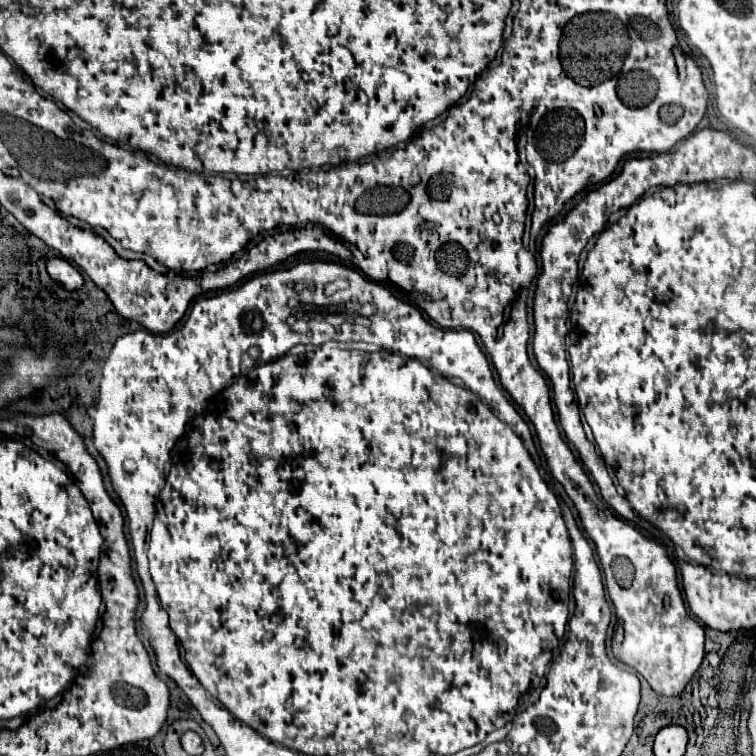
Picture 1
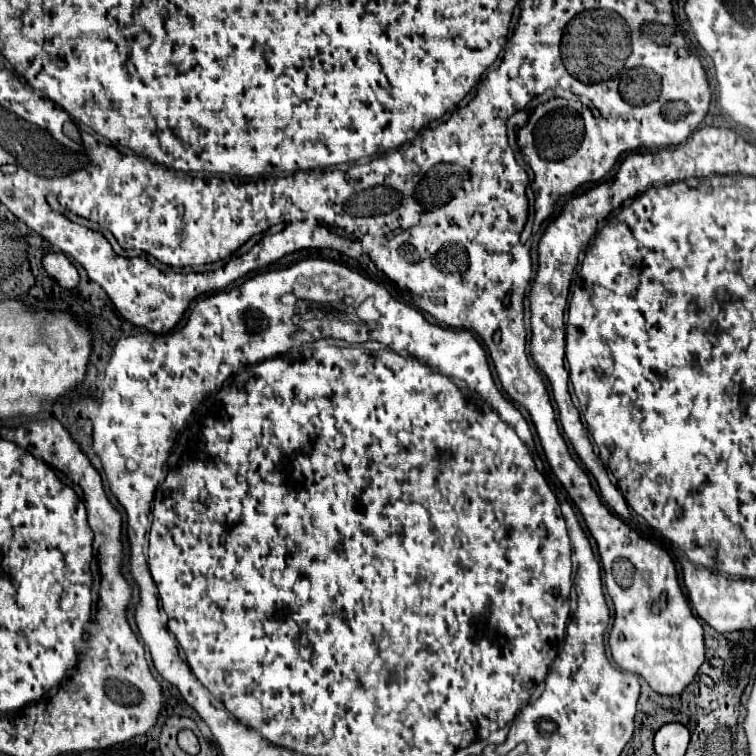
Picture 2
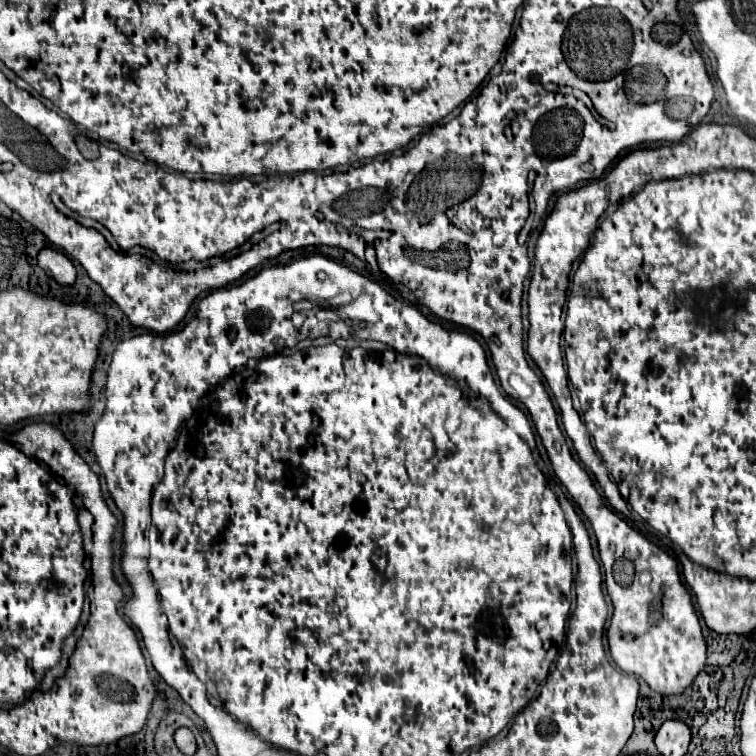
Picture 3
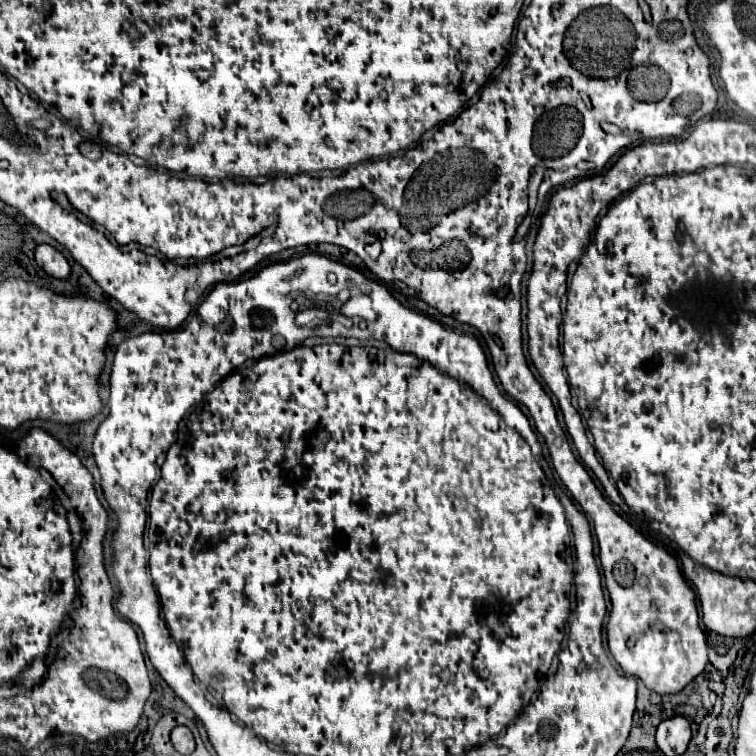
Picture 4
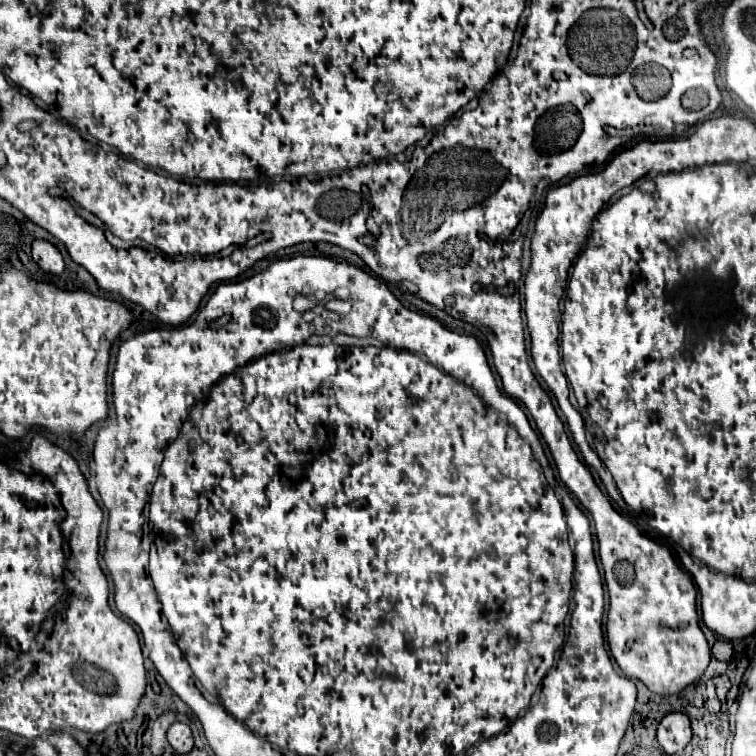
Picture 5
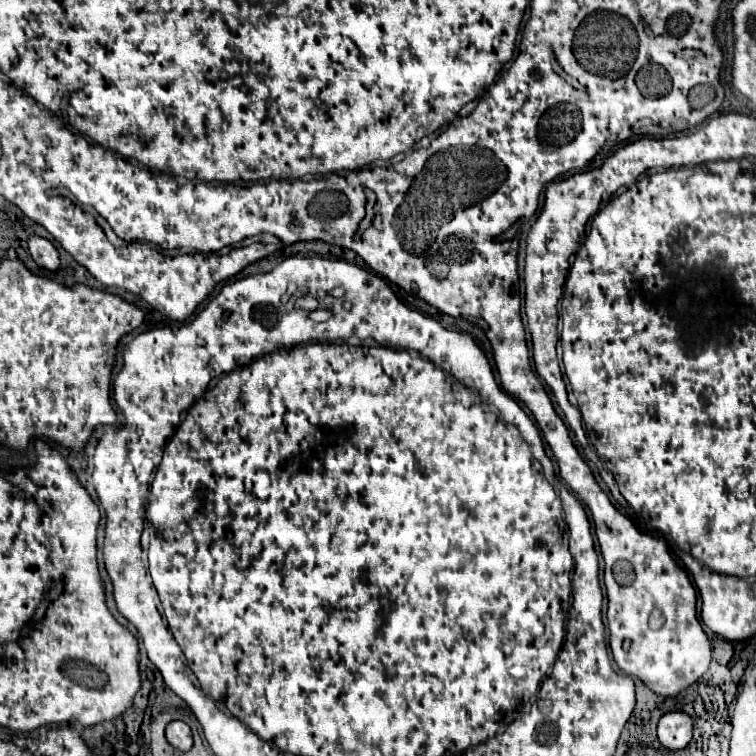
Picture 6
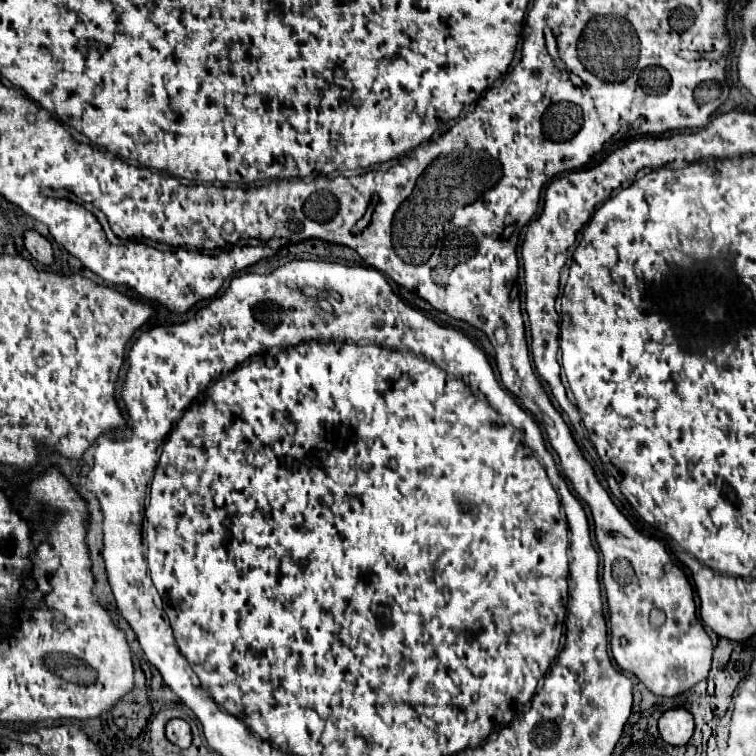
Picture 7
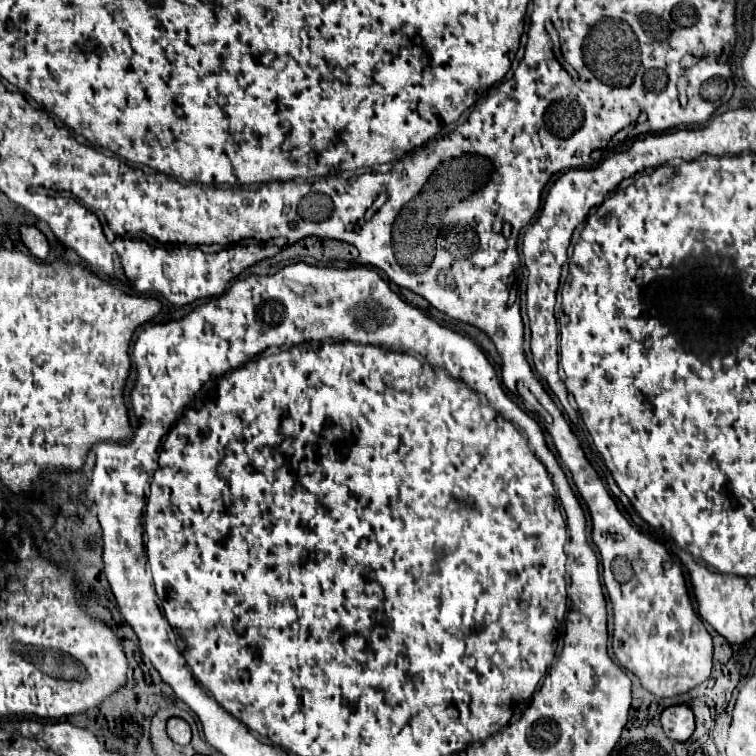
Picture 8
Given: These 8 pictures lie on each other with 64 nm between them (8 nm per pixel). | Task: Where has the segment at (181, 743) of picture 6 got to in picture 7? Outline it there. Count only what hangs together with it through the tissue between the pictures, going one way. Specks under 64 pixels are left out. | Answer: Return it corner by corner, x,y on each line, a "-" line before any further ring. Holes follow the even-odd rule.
180,718
170,720
166,724
166,738
180,748
188,748
192,744
192,732
190,732
188,722
180,720

